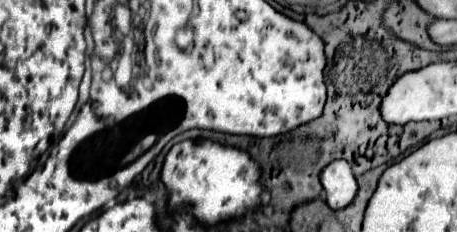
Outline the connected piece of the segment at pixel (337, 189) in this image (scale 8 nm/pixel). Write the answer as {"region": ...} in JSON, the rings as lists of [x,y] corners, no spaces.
{"region":[[[335,160],[321,172],[321,184],[325,190],[325,202],[333,210],[347,208],[357,196],[357,180],[351,166],[345,160]]]}

